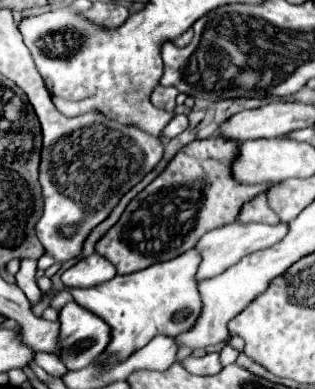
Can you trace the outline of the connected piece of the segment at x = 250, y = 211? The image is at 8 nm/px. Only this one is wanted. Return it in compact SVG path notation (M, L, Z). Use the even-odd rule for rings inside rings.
M268 192L256 194L252 200L244 202L238 214L240 224L264 222L264 224L280 224L280 216L268 204Z

